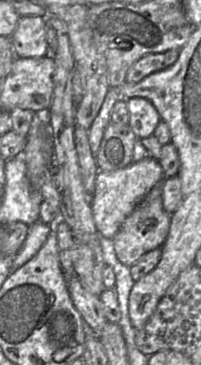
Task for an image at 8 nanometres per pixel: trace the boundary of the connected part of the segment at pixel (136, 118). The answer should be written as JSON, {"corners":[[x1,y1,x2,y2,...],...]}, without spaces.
{"corners":[[134,97,126,100,129,110,128,125,138,139,153,136,161,117,155,106,145,98]]}

